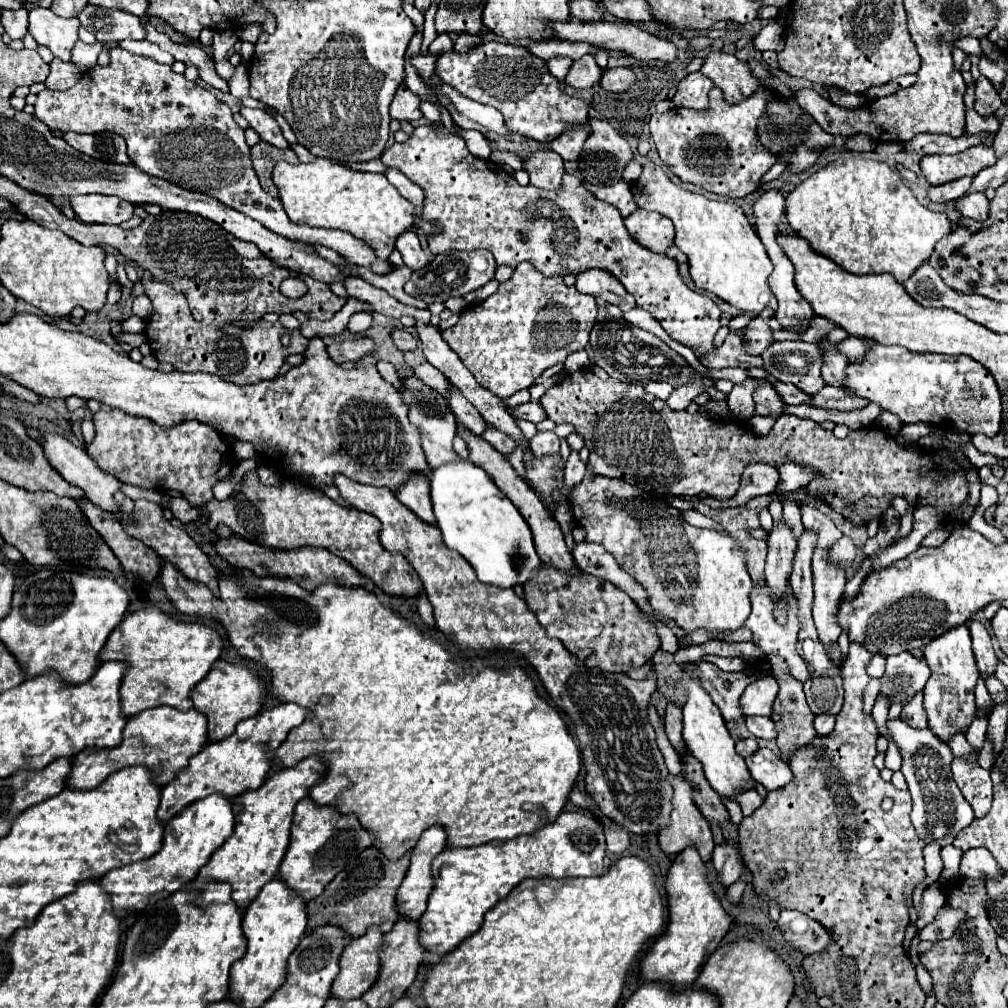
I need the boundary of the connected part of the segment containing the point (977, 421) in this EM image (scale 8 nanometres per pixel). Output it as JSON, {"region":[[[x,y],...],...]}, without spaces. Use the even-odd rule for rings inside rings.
{"region":[[[875,344],[863,358],[861,364],[849,364],[847,366],[847,386],[845,386],[849,392],[855,392],[863,398],[869,398],[871,402],[877,402],[881,404],[883,410],[889,410],[893,414],[897,414],[903,422],[925,422],[925,424],[931,424],[933,428],[937,430],[959,430],[959,432],[965,432],[965,434],[979,434],[983,432],[985,436],[993,438],[995,434],[999,434],[1001,430],[1001,398],[999,398],[999,388],[995,384],[995,378],[991,376],[991,372],[987,368],[983,368],[979,362],[975,362],[973,358],[967,358],[967,356],[943,356],[943,354],[915,354],[915,352],[909,352],[907,348],[899,348],[899,346],[883,346],[883,344]]]}

